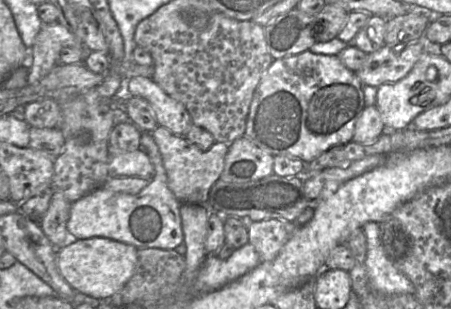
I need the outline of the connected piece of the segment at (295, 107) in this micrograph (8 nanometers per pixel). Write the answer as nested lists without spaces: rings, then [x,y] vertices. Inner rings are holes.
[[[306,50],[273,59],[253,94],[244,136],[273,157],[289,156],[308,164],[328,149],[352,141],[355,123],[364,107],[363,84],[354,71],[348,69],[337,55]]]

